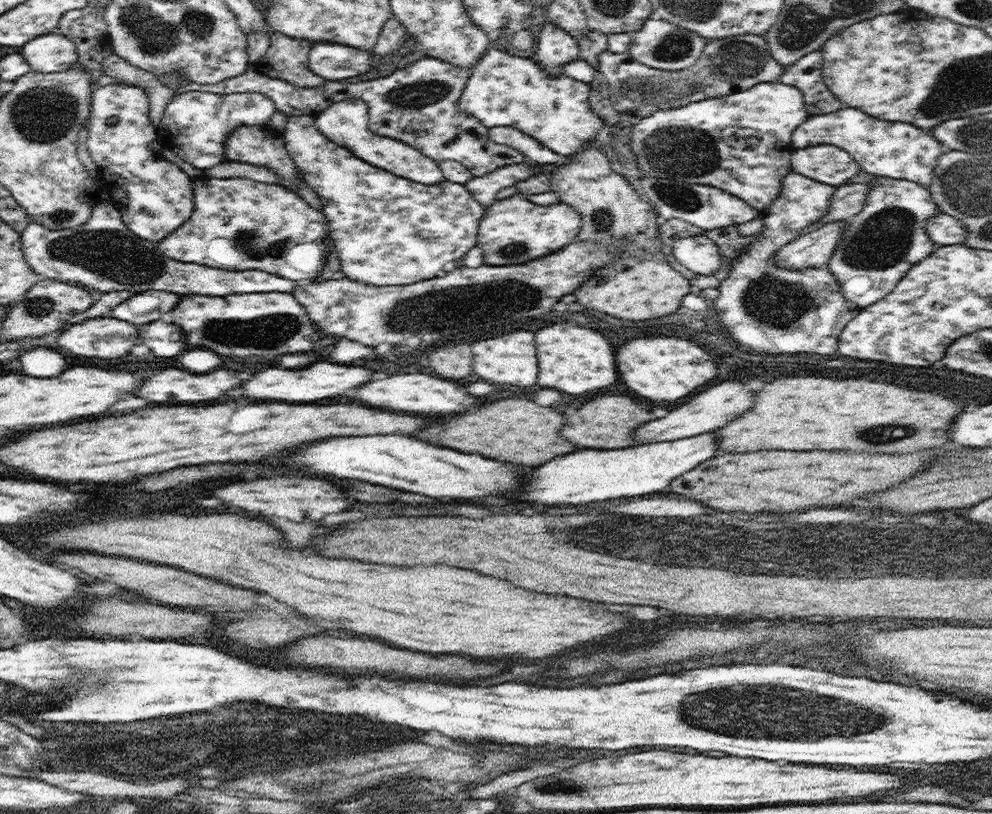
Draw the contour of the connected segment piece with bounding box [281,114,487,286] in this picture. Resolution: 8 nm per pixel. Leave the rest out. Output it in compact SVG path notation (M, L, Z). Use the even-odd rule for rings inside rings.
M288 115L284 130L281 132L281 139L284 142L286 152L292 157L294 164L297 166L298 172L302 178L304 178L306 184L316 192L318 198L320 198L320 202L322 202L322 212L326 215L326 221L328 221L327 228L331 237L330 242L332 242L333 250L335 250L338 259L340 259L340 271L342 271L342 274L348 277L348 279L384 286L402 286L403 284L412 284L420 282L421 280L428 280L441 274L442 267L446 262L455 261L459 263L460 258L472 249L472 247L477 245L480 217L484 215L487 207L482 206L480 202L476 202L474 196L468 192L468 188L466 188L464 184L450 182L446 179L440 181L438 184L422 184L402 178L401 176L396 176L396 174L392 174L392 172L388 172L377 166L372 166L372 164L353 155L347 148L328 140L328 137L324 136L320 132L320 129L318 129L315 117L312 115Z

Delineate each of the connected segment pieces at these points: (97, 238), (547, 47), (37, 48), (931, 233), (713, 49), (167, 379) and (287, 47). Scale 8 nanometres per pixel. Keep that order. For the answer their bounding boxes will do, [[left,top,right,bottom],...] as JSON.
[[20,202,299,296],[532,22,580,76],[17,31,78,74],[924,213,968,246],[598,34,786,120],[136,368,242,404],[259,32,326,87]]

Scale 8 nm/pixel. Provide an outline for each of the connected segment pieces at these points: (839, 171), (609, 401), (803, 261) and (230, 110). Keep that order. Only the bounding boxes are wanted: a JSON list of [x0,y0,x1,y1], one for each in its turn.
[[791,144,861,187],[560,396,654,450],[774,220,848,270],[156,90,276,170]]

